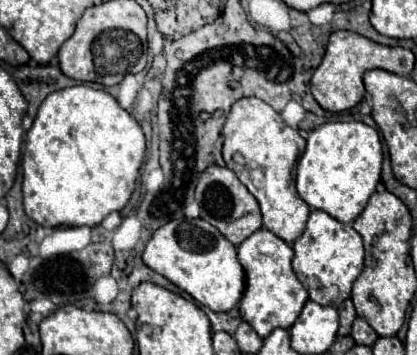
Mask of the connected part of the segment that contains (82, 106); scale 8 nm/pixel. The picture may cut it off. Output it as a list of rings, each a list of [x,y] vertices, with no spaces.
[[[85,84],[51,92],[37,110],[21,154],[23,166],[23,204],[25,214],[47,228],[57,226],[97,226],[107,214],[119,212],[129,202],[139,168],[145,156],[145,136],[135,118],[117,100]]]

